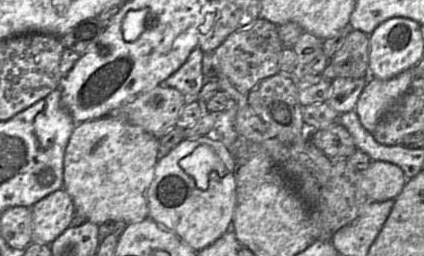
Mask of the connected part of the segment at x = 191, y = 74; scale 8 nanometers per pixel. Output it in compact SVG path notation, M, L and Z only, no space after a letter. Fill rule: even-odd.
M199 47L194 48L186 62L161 83L184 94L186 104L197 101L197 97L205 83L205 77L202 73L203 55L204 52Z

